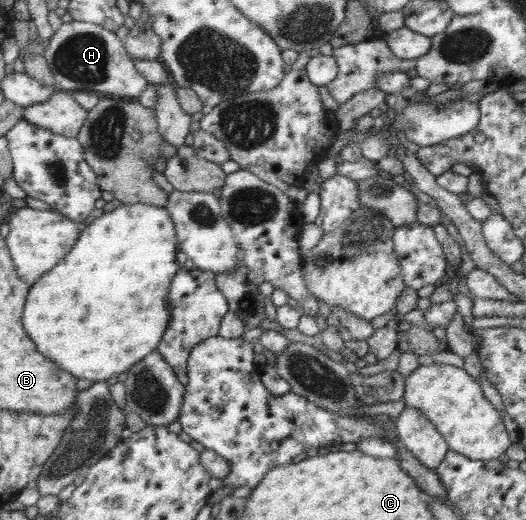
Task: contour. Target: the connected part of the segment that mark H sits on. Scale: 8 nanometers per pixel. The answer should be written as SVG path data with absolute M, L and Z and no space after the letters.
M74 19L65 22L45 44L43 57L54 76L54 88L57 90L94 92L115 99L137 99L149 84L136 70L123 41L115 32L96 23Z

